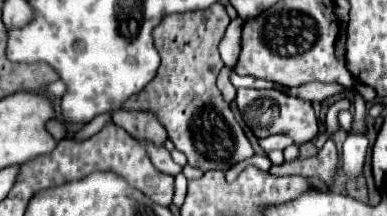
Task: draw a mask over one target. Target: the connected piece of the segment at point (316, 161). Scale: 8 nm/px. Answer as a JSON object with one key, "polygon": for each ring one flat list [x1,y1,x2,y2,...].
{"polygon":[[327,139,323,149,311,157,311,159,295,159,295,161,285,161,281,165,271,165,269,173,275,177,281,175,299,175,299,177,317,177,321,181,329,181,335,175,339,157,333,139]]}

